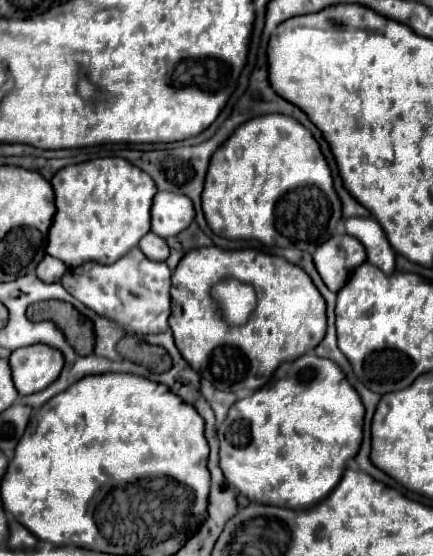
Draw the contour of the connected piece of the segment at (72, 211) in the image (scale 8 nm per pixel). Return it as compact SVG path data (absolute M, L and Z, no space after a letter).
M99 157L69 165L51 179L55 191L55 217L49 229L47 255L61 259L67 267L87 261L115 263L151 229L151 203L157 187L153 179L121 157Z

